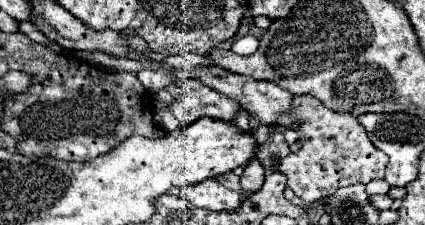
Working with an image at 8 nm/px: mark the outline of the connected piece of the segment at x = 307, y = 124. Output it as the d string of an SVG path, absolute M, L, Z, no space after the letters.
M296 95L292 97L292 111L280 115L278 123L282 127L292 127L300 135L296 141L300 149L286 155L278 165L280 171L286 173L288 185L296 197L314 203L322 197L330 197L342 187L384 177L388 157L372 145L356 115L332 111L312 95Z

